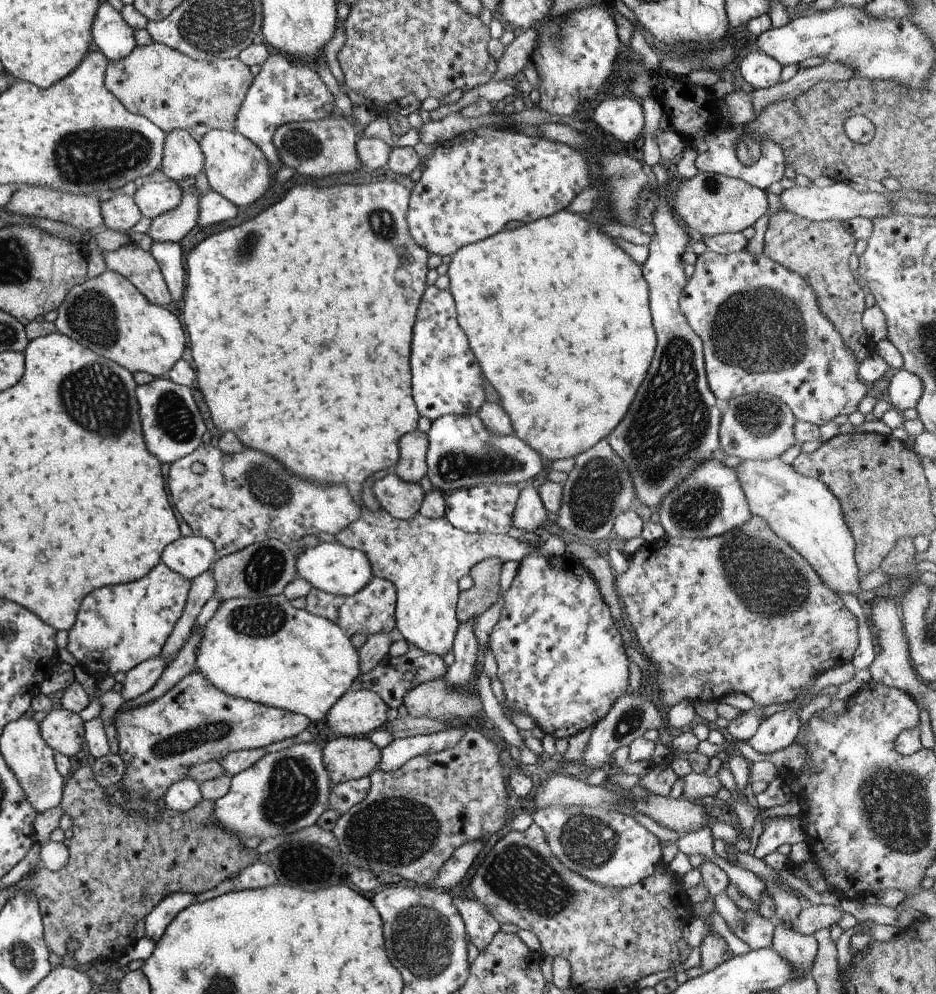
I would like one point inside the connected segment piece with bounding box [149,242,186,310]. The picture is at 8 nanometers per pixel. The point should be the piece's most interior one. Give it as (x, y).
(167, 255)

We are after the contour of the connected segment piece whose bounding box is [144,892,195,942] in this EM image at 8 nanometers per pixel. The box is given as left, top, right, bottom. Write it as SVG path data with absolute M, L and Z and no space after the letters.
M172 892L164 896L144 918L144 934L154 942L159 940L173 917L195 900L193 893Z

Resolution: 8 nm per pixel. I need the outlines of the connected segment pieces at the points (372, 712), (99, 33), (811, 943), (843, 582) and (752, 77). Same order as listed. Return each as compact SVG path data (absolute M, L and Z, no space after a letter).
M345 691L326 712L323 722L335 734L356 737L383 728L388 706L373 691Z
M99 3L90 28L95 46L106 56L107 62L127 56L135 48L134 29L121 19L119 11L109 3Z
M773 921L772 946L791 968L799 974L795 978L807 976L816 955L817 941L813 935L804 935L794 929L793 923Z
M779 457L766 461L742 460L735 470L751 516L764 520L775 536L798 552L829 590L861 594L853 537L843 522L838 498L825 483L800 475Z
M762 51L751 52L739 64L741 78L754 89L775 86L781 78L782 66Z

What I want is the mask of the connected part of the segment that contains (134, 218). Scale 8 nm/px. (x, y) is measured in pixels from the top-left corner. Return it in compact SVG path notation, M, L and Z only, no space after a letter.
M114 194L100 204L100 215L104 228L128 233L142 217L139 209L129 195Z

